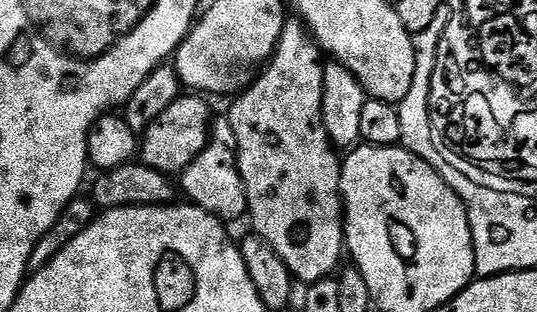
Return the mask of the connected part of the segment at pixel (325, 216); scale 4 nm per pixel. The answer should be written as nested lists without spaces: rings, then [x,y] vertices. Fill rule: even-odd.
[[[289,18],[281,31],[280,40],[275,46],[275,51],[271,54],[270,62],[263,68],[263,70],[265,69],[264,76],[248,92],[245,90],[243,93],[237,94],[231,100],[231,102],[233,101],[232,108],[226,112],[227,121],[234,129],[234,137],[236,138],[236,160],[240,166],[240,176],[244,182],[246,197],[248,198],[247,218],[249,220],[252,219],[251,230],[255,234],[262,236],[272,246],[274,253],[278,253],[278,257],[282,257],[282,261],[286,261],[293,280],[309,285],[318,282],[319,279],[329,278],[333,274],[332,270],[340,263],[340,254],[343,256],[346,251],[346,240],[344,238],[344,225],[346,220],[344,217],[344,204],[340,193],[340,168],[342,166],[342,159],[341,156],[338,157],[335,155],[337,152],[334,150],[332,140],[328,138],[326,125],[322,117],[325,66],[326,59],[321,52],[320,44],[312,38],[308,28],[304,26],[299,18]]]

